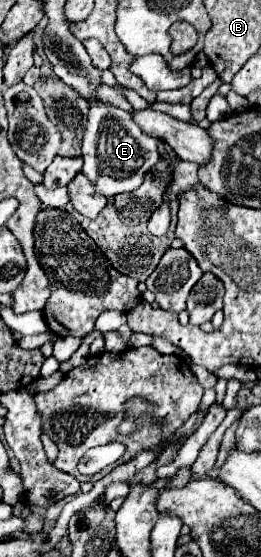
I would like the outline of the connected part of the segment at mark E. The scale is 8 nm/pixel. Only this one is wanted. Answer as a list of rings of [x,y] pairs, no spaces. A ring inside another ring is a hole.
[[[92,100],[90,120],[82,142],[82,174],[94,184],[98,194],[112,198],[138,188],[138,184],[142,184],[144,172],[148,172],[158,162],[158,156],[158,140],[146,136],[138,124],[130,120],[128,112]]]

